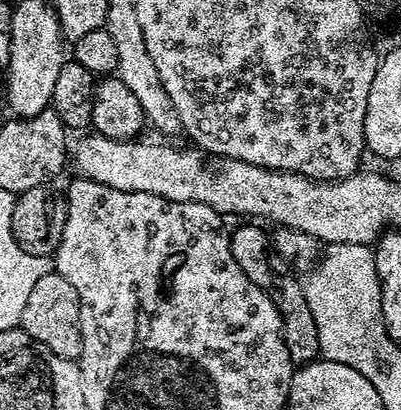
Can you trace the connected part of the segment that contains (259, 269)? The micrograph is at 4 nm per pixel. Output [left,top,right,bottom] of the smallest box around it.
[229,221,321,365]

